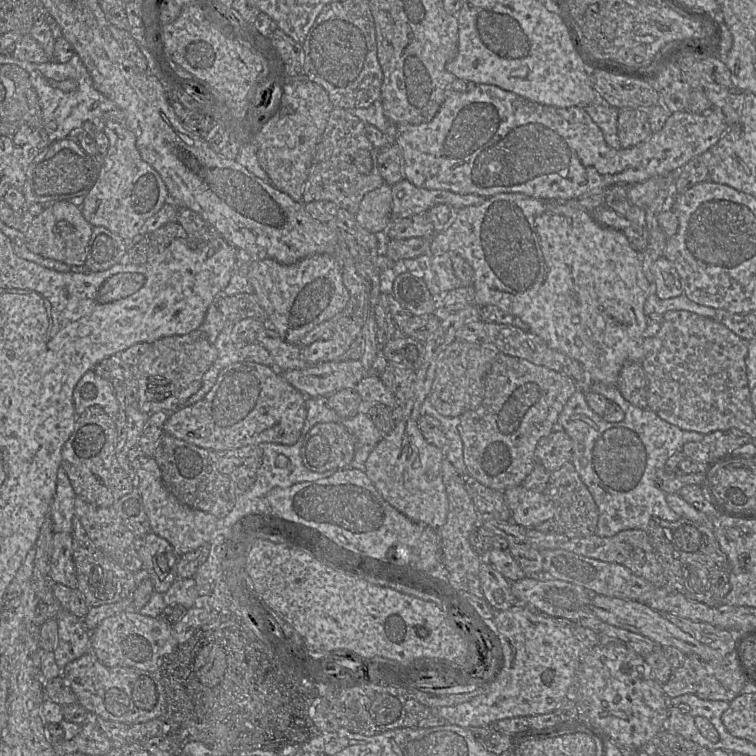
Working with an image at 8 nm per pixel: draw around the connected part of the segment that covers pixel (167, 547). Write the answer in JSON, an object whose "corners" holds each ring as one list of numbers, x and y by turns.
{"corners":[[153,532,135,536,134,547,154,590,164,594,177,579,179,555,167,540]]}

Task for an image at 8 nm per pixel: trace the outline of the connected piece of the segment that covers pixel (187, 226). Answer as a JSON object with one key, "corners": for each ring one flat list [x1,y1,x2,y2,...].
{"corners":[[177,207,177,222,186,231,186,244,192,249,201,248,210,241,222,238,212,225,189,208]]}

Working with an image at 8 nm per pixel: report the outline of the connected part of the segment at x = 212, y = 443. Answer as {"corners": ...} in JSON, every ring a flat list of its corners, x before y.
{"corners":[[253,362,232,363,220,371,216,383,201,400,170,414,164,423,164,434,214,451,261,443,293,445,306,420,306,399,275,367]]}

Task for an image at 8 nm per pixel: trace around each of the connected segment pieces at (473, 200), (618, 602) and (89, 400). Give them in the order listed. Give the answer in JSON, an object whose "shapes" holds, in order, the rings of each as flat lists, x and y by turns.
{"shapes":[[[403,178,391,186,392,221,426,213,437,204,447,204,455,211,482,204,486,198,476,194,458,194,447,190,420,188]],[[594,594,592,599,592,610,602,621,646,636,660,646,674,646,681,650,685,655,694,654,707,662,718,664,734,662,732,654,721,653,720,651,697,641,690,634,684,632,678,626,667,620,659,611,652,609,638,600]],[[94,370,87,371,73,391,76,417,91,406,101,407,111,418,119,411,112,383,98,376]]]}

